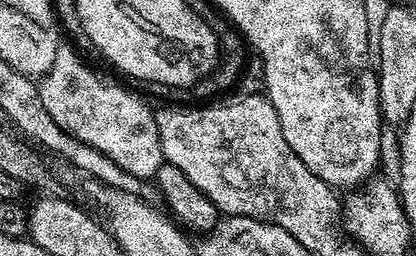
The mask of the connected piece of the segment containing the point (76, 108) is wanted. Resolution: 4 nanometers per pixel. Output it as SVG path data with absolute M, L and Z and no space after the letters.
M62 44L54 56L54 64L39 79L42 104L46 104L50 120L82 144L90 144L90 148L98 148L98 152L110 156L118 168L134 177L155 179L165 161L153 107L148 107L139 93L131 94L126 87L103 78L84 61L71 45Z

